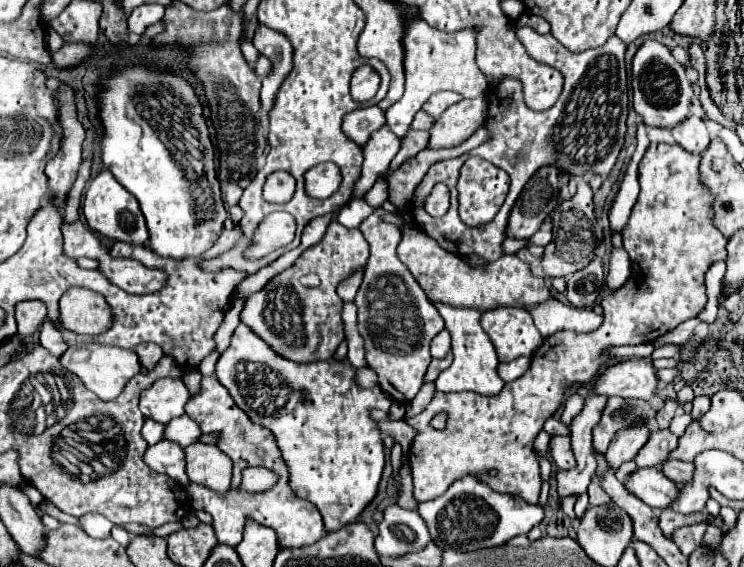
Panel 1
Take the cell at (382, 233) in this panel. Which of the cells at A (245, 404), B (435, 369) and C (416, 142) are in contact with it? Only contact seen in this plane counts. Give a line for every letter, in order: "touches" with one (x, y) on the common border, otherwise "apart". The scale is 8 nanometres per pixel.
A: touches (386, 392)
B: touches (426, 370)
C: apart

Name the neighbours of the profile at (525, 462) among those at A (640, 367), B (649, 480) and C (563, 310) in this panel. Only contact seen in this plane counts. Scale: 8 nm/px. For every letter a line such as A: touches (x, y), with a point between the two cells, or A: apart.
A: touches (601, 371)
B: apart
C: touches (576, 331)

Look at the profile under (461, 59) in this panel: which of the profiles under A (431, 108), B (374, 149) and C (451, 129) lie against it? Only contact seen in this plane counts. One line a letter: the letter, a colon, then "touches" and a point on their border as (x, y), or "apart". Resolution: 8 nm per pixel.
A: touches (441, 91)
B: touches (393, 131)
C: touches (475, 97)

